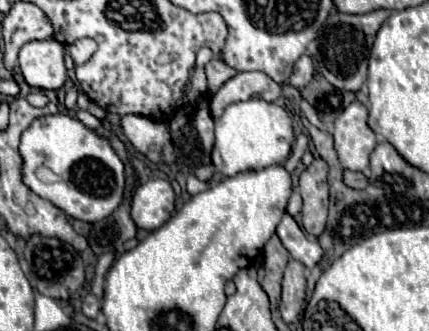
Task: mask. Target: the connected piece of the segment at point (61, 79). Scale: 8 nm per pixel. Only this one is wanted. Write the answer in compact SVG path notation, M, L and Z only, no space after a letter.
M55 38L27 42L19 52L19 64L25 82L41 90L61 88L67 79L63 56L65 48Z

